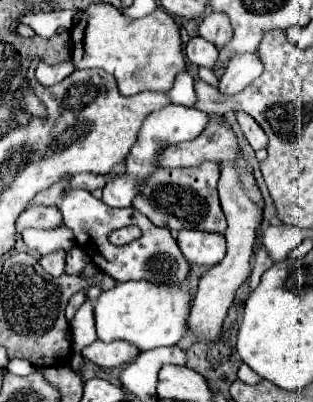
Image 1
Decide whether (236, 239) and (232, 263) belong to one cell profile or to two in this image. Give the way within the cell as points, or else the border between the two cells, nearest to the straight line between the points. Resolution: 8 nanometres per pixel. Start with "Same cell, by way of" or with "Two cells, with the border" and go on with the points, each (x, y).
Same cell, by way of (232, 251)

